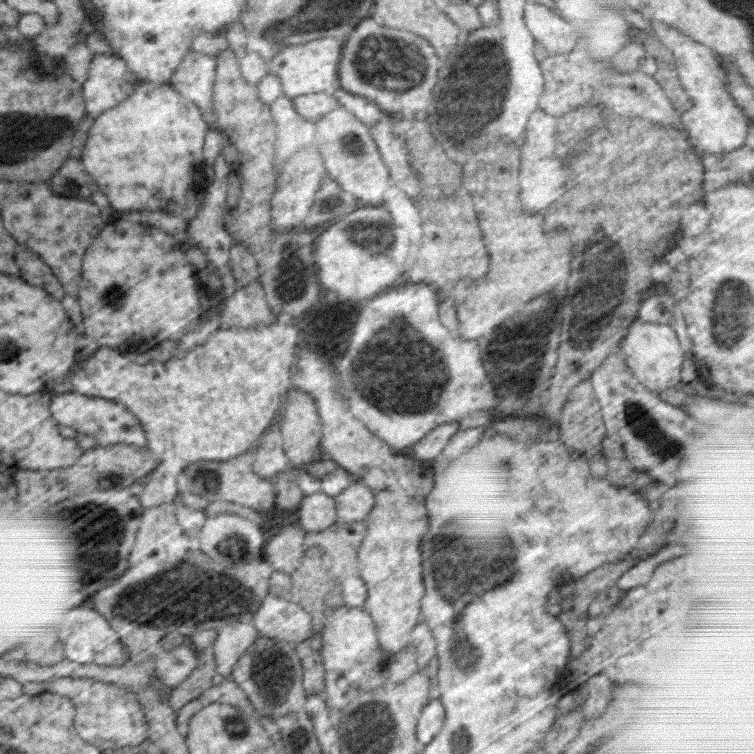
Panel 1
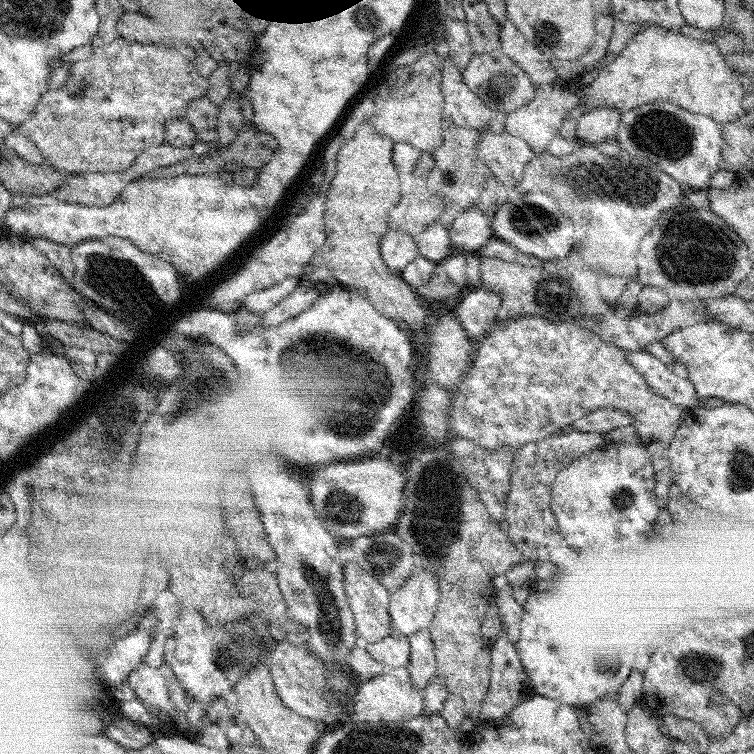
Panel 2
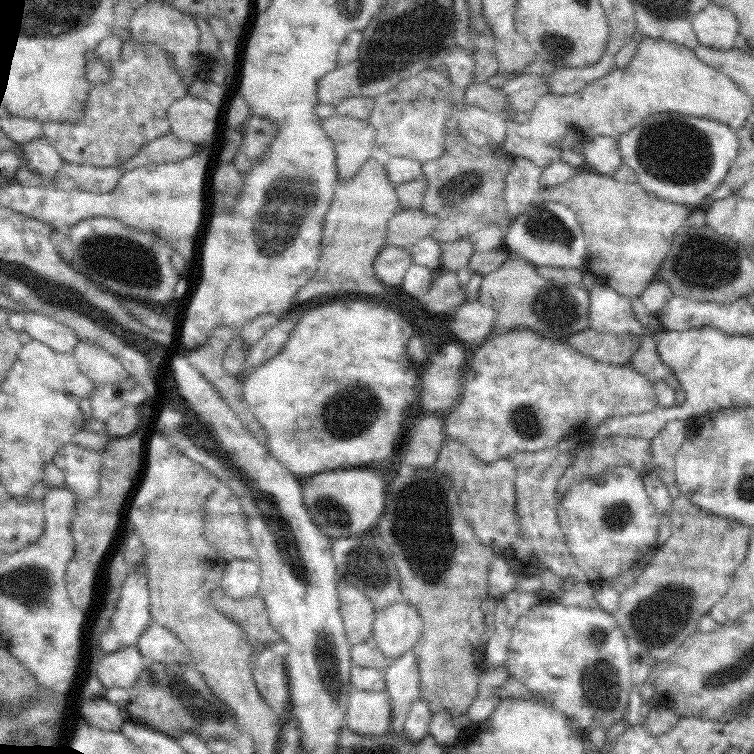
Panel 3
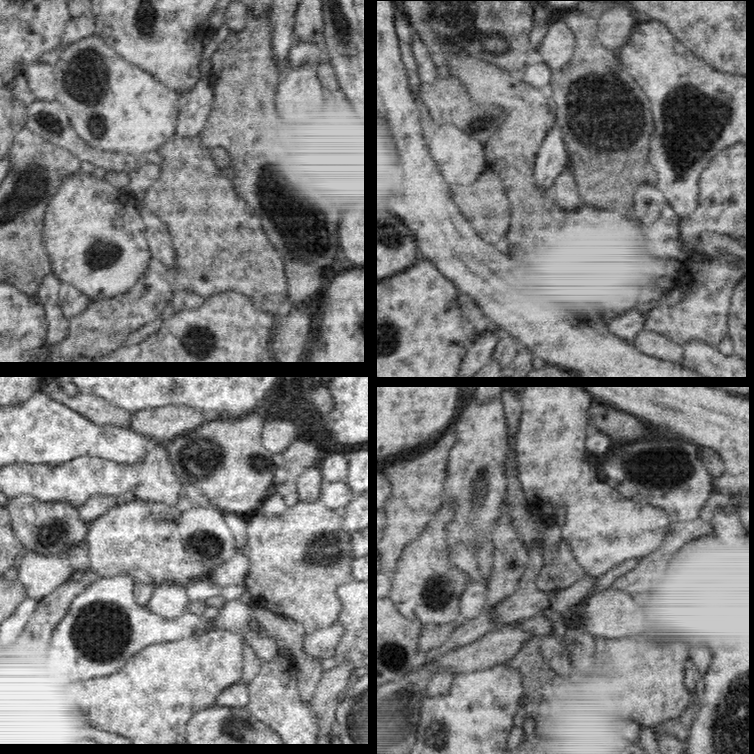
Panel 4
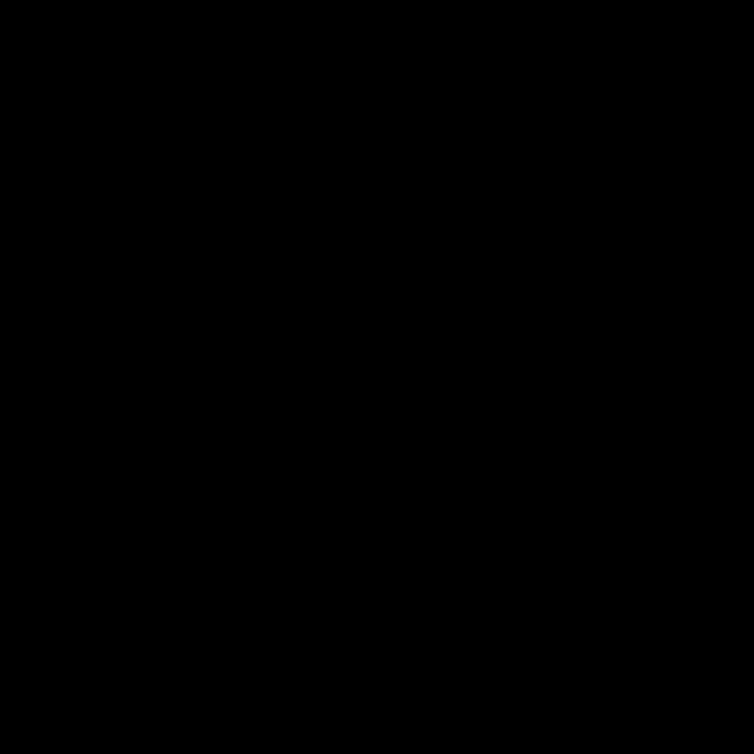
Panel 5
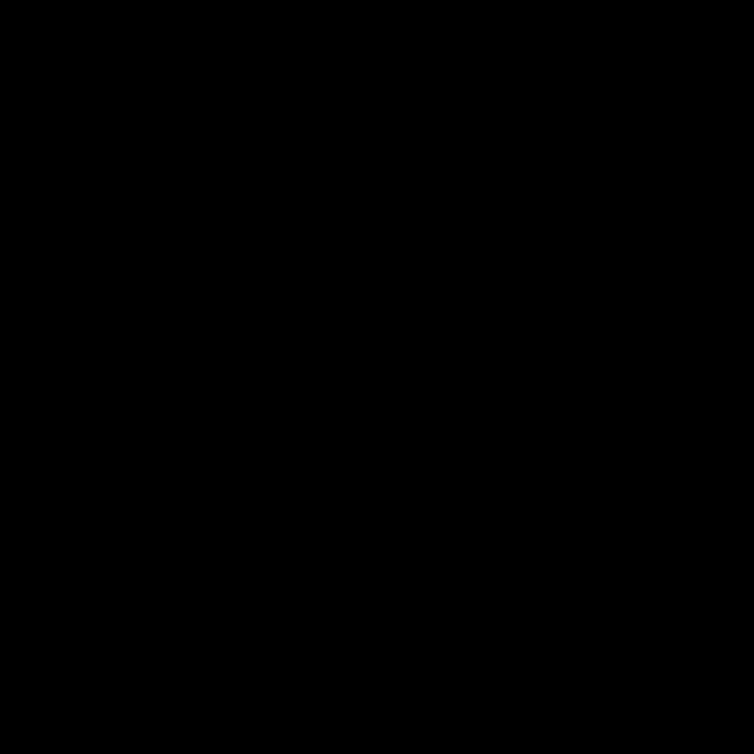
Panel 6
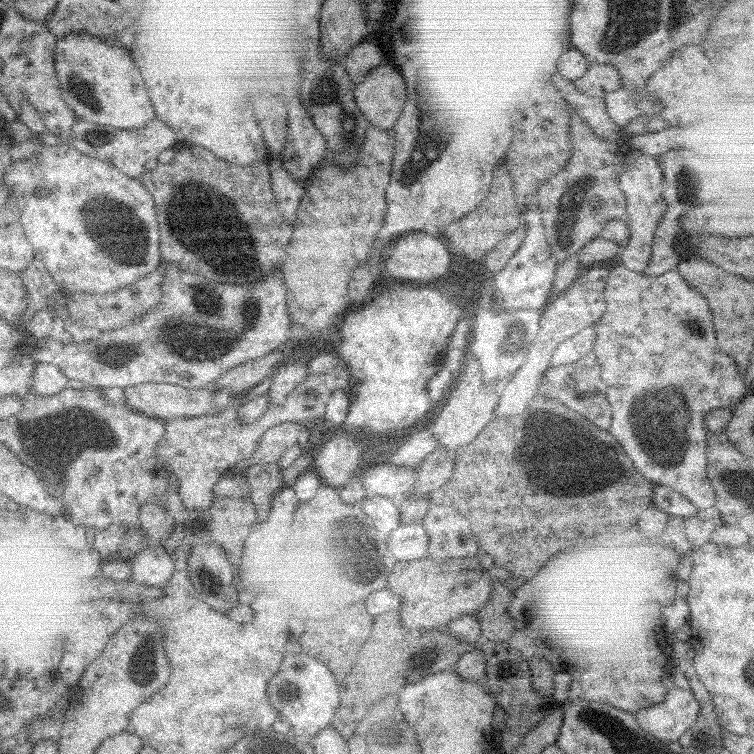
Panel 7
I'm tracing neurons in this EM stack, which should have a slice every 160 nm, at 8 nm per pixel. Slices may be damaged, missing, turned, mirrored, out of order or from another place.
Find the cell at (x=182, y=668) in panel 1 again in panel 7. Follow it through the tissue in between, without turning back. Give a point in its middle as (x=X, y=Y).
(x=154, y=567)

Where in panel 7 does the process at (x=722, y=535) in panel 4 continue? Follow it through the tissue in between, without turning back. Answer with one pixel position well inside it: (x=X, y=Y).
(x=659, y=353)

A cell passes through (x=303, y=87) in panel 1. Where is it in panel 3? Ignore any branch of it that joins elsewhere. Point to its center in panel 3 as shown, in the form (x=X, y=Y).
(x=368, y=713)

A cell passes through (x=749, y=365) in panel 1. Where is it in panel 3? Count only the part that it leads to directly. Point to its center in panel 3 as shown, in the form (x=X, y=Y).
(x=34, y=411)

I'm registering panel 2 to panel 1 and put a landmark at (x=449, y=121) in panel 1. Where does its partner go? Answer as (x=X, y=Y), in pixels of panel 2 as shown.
(x=265, y=616)

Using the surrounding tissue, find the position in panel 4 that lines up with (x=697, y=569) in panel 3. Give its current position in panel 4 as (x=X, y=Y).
(x=14, y=223)

